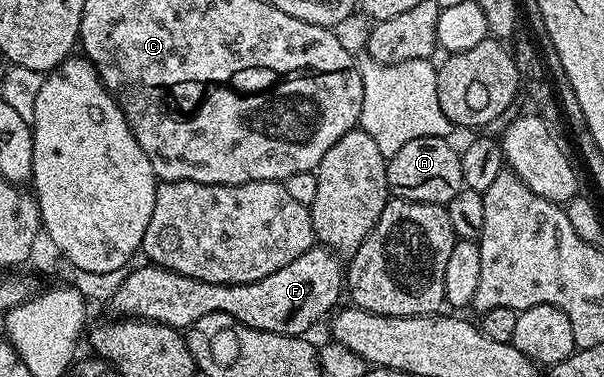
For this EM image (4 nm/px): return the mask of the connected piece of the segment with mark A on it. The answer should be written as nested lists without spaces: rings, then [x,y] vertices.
[[[441,135],[433,137],[417,137],[413,141],[405,141],[397,153],[387,159],[387,185],[390,194],[396,199],[408,199],[410,203],[437,203],[445,205],[457,197],[459,191],[464,190],[463,161],[458,150],[447,144],[448,140]]]

